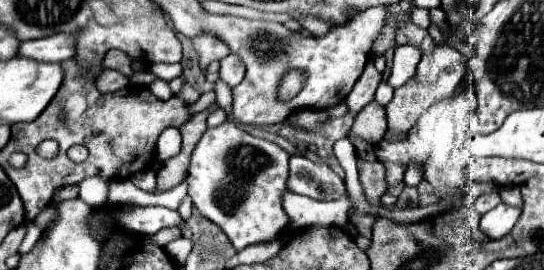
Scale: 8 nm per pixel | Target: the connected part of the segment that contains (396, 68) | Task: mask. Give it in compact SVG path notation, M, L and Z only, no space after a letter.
M412 45L398 47L394 53L393 67L388 83L396 89L409 81L416 73L420 61L420 49Z

